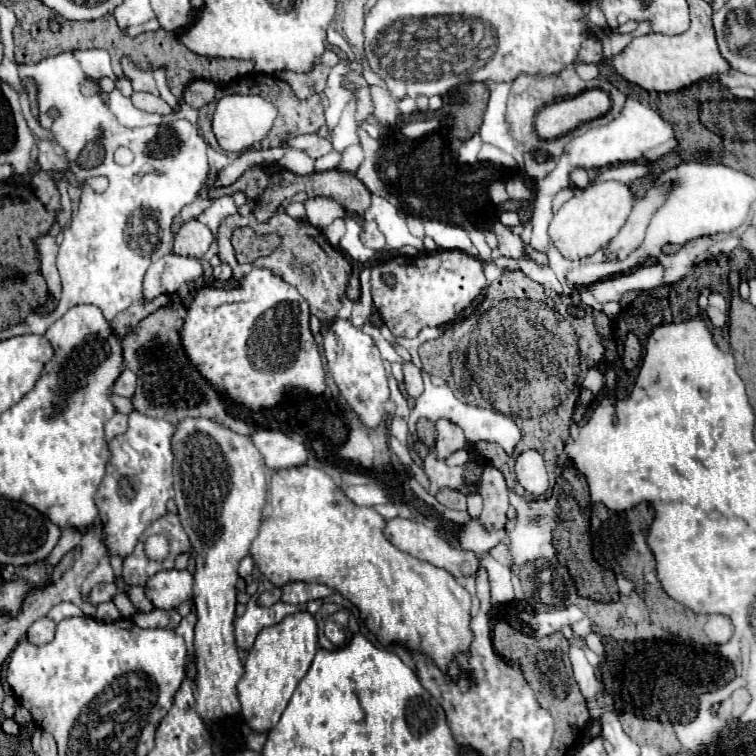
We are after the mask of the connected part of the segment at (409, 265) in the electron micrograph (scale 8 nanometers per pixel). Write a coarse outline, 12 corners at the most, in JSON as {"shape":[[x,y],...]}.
{"shape":[[464,251],[372,269],[396,337],[456,319],[486,287]]}

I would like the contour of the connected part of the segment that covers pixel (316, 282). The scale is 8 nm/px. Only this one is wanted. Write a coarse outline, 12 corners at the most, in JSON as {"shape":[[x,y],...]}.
{"shape":[[286,213],[280,247],[262,257],[308,301],[322,323],[336,319],[350,261],[320,229]]}

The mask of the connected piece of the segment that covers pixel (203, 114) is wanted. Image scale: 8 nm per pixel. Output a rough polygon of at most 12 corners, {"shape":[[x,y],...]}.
{"shape":[[204,107],[198,117],[200,135],[220,153],[218,145],[210,129],[210,119],[214,107]]}

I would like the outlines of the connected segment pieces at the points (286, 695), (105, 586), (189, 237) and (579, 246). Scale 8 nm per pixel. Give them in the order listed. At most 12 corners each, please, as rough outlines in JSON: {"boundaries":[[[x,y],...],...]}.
{"boundaries":[[[308,611],[262,629],[238,683],[242,717],[268,733],[316,651]],[[116,583],[96,585],[90,593],[90,603],[112,601],[120,589]],[[198,219],[174,235],[174,253],[202,257],[212,245],[210,229]],[[594,183],[554,213],[548,237],[584,259],[620,231],[628,185]]]}

